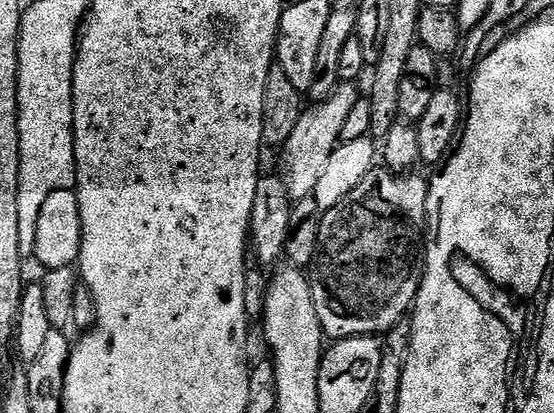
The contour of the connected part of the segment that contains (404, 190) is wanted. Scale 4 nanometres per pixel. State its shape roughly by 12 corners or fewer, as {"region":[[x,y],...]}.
{"region":[[373,168],[321,216],[325,338],[383,335],[424,277],[428,181]]}

